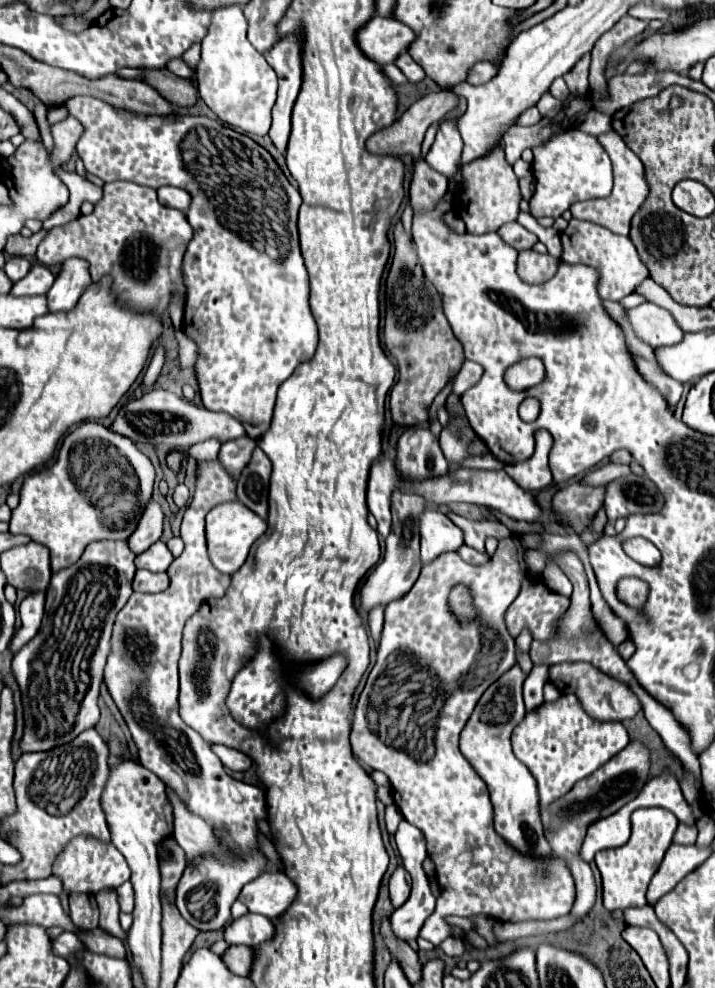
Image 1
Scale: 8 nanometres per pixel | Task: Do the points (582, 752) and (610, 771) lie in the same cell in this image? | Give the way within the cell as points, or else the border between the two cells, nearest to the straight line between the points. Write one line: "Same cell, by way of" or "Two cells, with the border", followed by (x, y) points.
Two cells, with the border (569, 791), (579, 780), (585, 779), (588, 775), (596, 772), (597, 768), (602, 766), (602, 763), (608, 762), (615, 754), (626, 748), (630, 741)

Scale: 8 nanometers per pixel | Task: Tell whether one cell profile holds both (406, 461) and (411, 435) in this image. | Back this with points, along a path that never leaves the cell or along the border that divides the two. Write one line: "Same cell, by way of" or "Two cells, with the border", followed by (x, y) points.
Same cell, by way of (405, 438)

